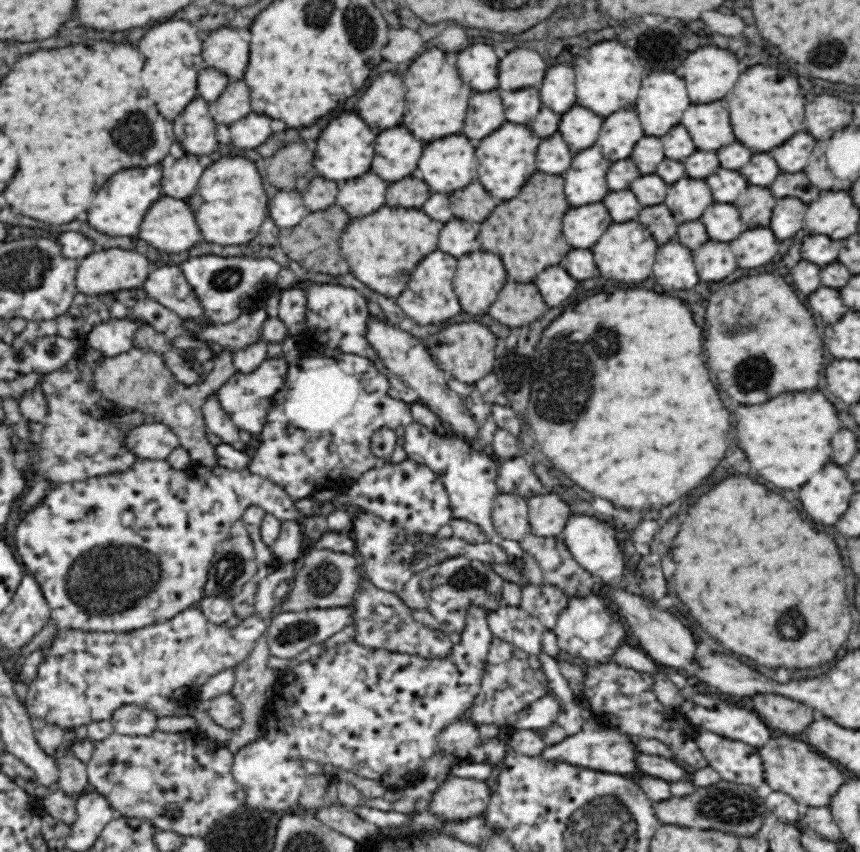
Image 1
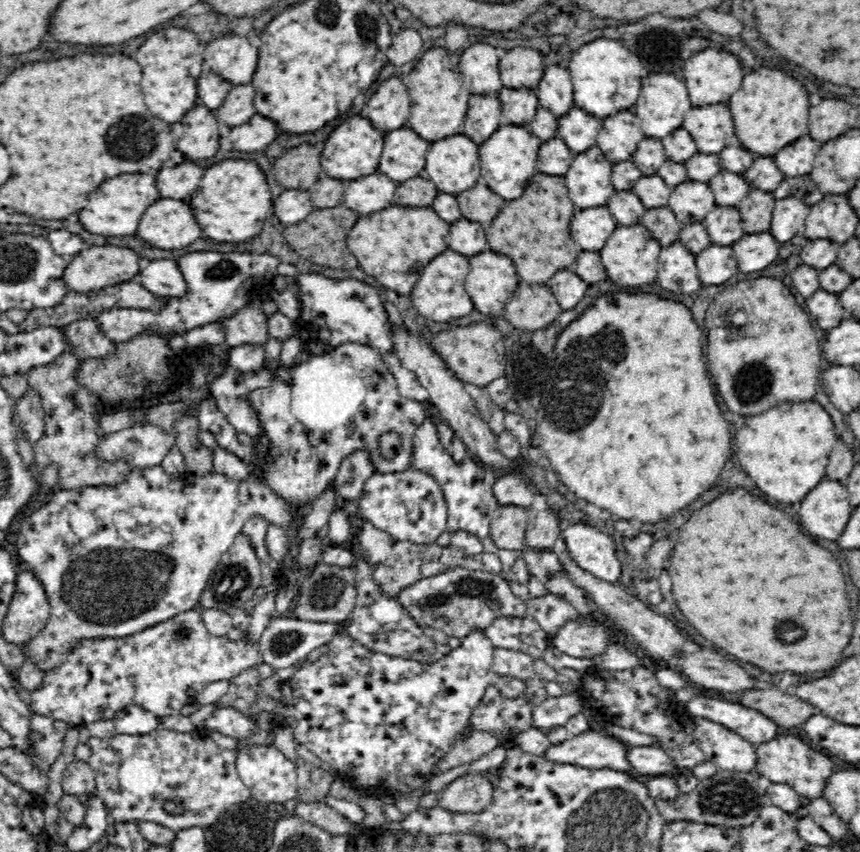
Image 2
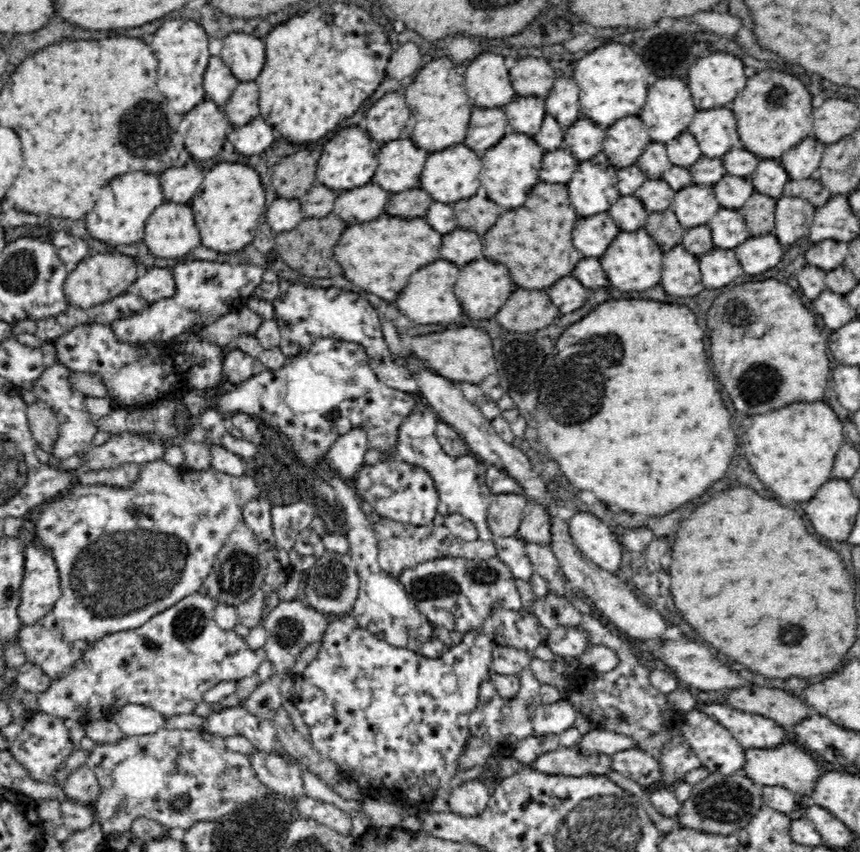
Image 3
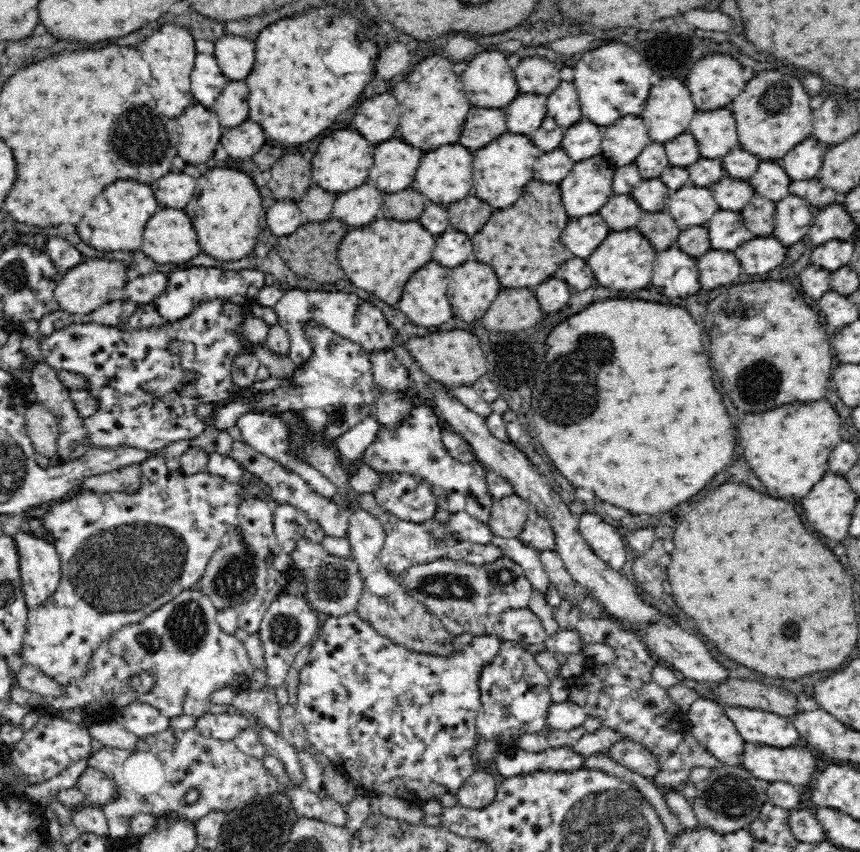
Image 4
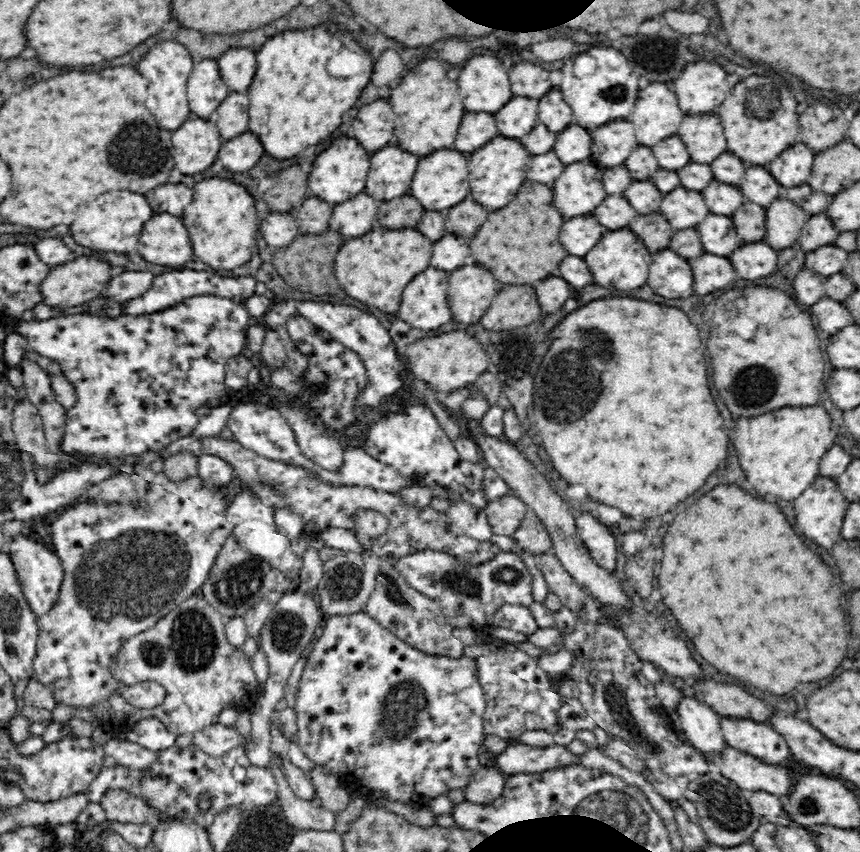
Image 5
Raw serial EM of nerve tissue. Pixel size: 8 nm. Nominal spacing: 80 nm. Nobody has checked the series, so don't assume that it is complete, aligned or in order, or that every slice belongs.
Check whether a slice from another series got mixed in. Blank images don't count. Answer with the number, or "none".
none

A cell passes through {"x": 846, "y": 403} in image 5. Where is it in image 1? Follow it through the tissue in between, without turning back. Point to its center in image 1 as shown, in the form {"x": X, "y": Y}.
{"x": 850, "y": 381}

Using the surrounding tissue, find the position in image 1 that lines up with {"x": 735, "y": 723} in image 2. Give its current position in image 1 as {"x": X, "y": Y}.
{"x": 734, "y": 727}

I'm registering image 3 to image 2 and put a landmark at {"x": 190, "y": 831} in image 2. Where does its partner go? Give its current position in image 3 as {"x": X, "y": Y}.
{"x": 193, "y": 831}

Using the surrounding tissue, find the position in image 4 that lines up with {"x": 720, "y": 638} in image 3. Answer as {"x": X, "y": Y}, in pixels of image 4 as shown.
{"x": 721, "y": 633}

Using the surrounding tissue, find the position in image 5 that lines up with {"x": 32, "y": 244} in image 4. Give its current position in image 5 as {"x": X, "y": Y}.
{"x": 25, "y": 240}

